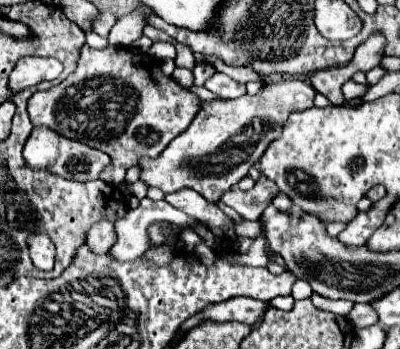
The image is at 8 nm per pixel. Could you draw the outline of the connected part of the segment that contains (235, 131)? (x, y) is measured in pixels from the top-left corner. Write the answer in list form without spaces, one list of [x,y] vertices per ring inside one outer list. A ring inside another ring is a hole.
[[[282,80],[266,84],[256,96],[244,94],[236,100],[202,100],[200,112],[190,128],[176,136],[156,160],[144,158],[140,162],[140,180],[166,194],[192,188],[208,202],[216,202],[230,190],[230,186],[242,180],[242,172],[248,172],[248,162],[260,160],[264,148],[280,136],[284,120],[288,120],[292,112],[302,112],[314,106],[314,96],[316,90],[312,84],[304,80]]]

